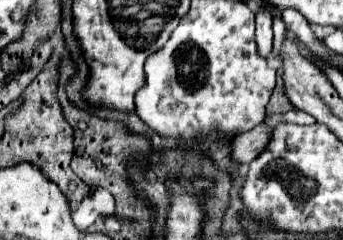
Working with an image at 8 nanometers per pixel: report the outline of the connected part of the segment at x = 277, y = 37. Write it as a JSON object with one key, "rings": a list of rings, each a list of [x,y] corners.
{"rings":[[[274,18],[273,24],[273,52],[276,55],[276,58],[279,59],[280,48],[284,39],[284,30],[285,30],[285,23],[281,18]]]}

